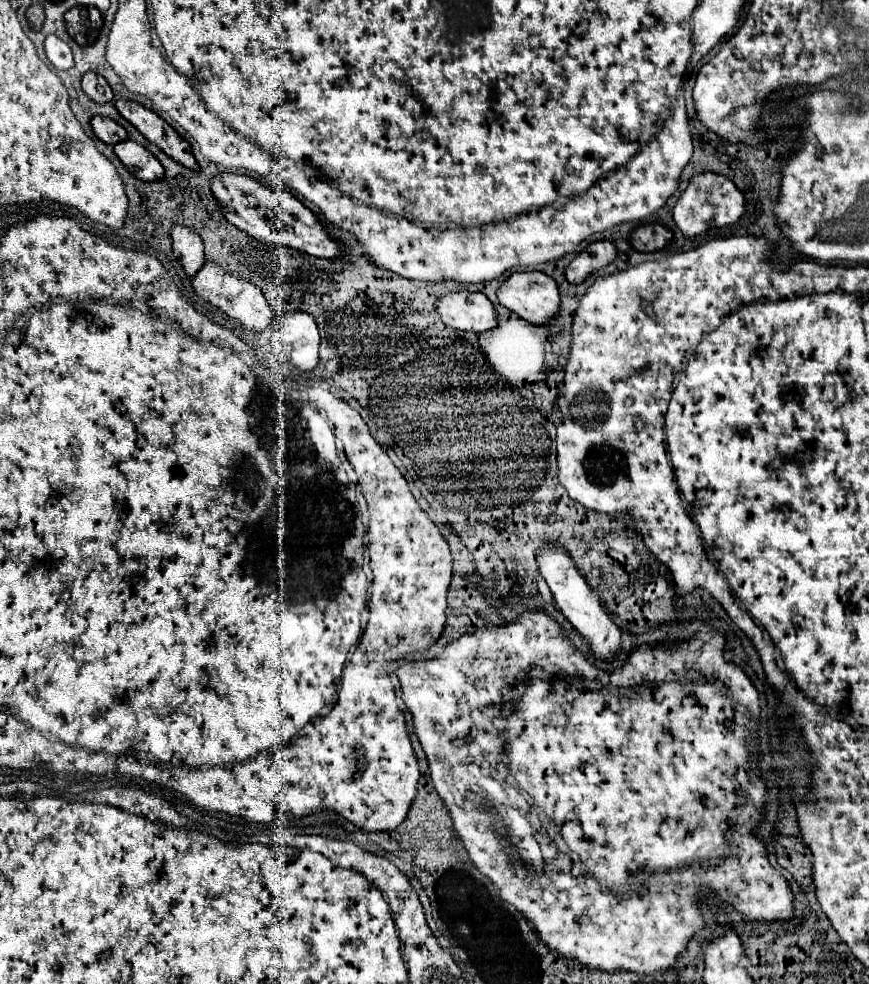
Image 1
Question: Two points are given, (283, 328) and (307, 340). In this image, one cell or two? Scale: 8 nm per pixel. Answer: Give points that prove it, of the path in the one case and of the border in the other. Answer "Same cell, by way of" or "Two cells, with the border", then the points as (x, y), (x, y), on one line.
Same cell, by way of (299, 329)

